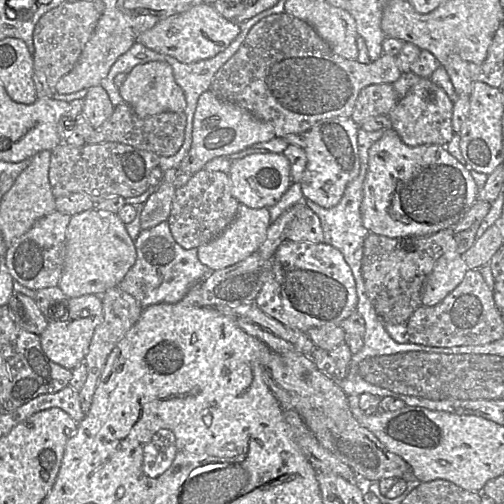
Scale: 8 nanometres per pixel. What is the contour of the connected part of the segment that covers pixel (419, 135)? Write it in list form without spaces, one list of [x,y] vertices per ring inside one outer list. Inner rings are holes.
[[[421,78],[403,98],[399,99],[390,112],[390,128],[395,130],[408,146],[431,144],[445,146],[454,136],[452,129],[453,107],[454,100],[443,88],[432,82],[430,78]]]

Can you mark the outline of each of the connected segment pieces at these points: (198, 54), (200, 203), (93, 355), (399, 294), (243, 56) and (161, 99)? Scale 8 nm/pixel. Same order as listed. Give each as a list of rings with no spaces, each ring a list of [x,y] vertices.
[[[201,3],[159,21],[141,33],[136,41],[158,53],[174,57],[182,63],[192,63],[216,56],[231,44],[240,31],[241,25],[235,20],[221,16],[213,5]]]
[[[201,170],[189,181],[176,188],[170,215],[167,219],[175,241],[185,249],[193,249],[220,235],[235,219],[240,203],[231,193],[228,173]]]
[[[118,286],[108,289],[101,298],[103,303],[103,319],[94,331],[88,352],[83,361],[87,367],[87,379],[83,388],[79,391],[79,394],[81,408],[85,414],[91,407],[98,379],[109,354],[139,320],[143,311],[143,306],[139,301],[132,295],[118,288]]]
[[[477,200],[455,225],[429,235],[390,238],[369,232],[364,242],[362,275],[366,293],[384,324],[406,324],[420,307],[423,289],[437,261],[446,253],[469,250],[491,203]]]
[[[286,12],[271,14],[257,22],[236,53],[213,77],[210,90],[218,98],[245,107],[254,116],[270,124],[275,136],[308,132],[318,122],[334,117],[351,117],[363,88],[371,84],[393,84],[400,76],[397,57],[383,53],[377,60],[361,63],[336,54],[315,29]]]
[[[151,61],[135,66],[118,89],[124,102],[140,118],[163,112],[183,112],[187,105],[184,92],[175,81],[173,69],[165,61]]]

